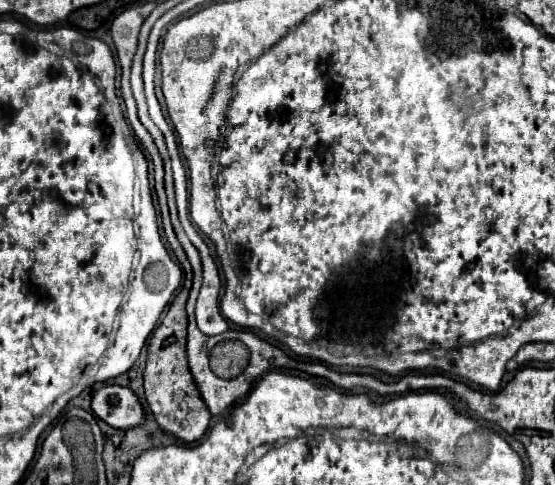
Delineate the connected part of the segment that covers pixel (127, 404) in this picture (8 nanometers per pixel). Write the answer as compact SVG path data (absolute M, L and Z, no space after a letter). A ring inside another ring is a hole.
M104 386L100 392L92 398L92 410L97 418L110 424L112 428L128 430L134 426L140 426L146 418L144 408L138 400L138 396L126 388L126 386ZM116 396L118 402L110 404L108 398Z

